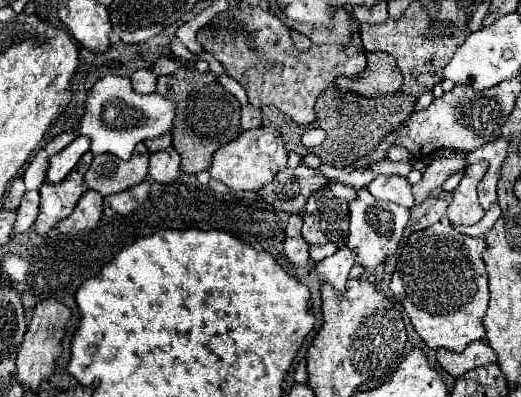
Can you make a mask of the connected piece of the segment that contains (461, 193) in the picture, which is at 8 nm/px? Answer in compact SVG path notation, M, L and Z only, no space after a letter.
M483 162L465 168L465 176L461 184L455 188L451 204L447 208L447 218L451 224L473 226L483 218L485 210L477 200L477 184L483 180L485 172L487 172L487 164Z

